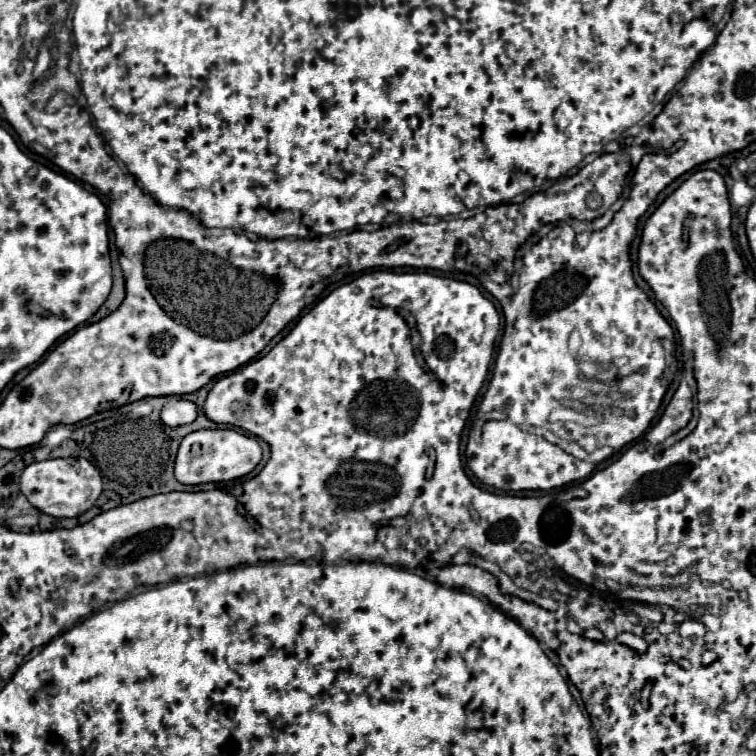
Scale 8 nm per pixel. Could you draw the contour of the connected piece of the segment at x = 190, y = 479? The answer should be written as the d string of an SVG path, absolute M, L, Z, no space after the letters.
M230 428L216 430L198 430L188 434L180 442L180 450L176 454L174 476L182 484L204 484L204 482L228 482L250 474L258 462L262 460L260 444Z

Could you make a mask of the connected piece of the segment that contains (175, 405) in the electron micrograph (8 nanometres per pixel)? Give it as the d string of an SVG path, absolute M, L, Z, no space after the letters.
M170 400L162 410L160 410L160 420L168 424L170 428L190 424L198 414L196 404L186 402L186 400Z

